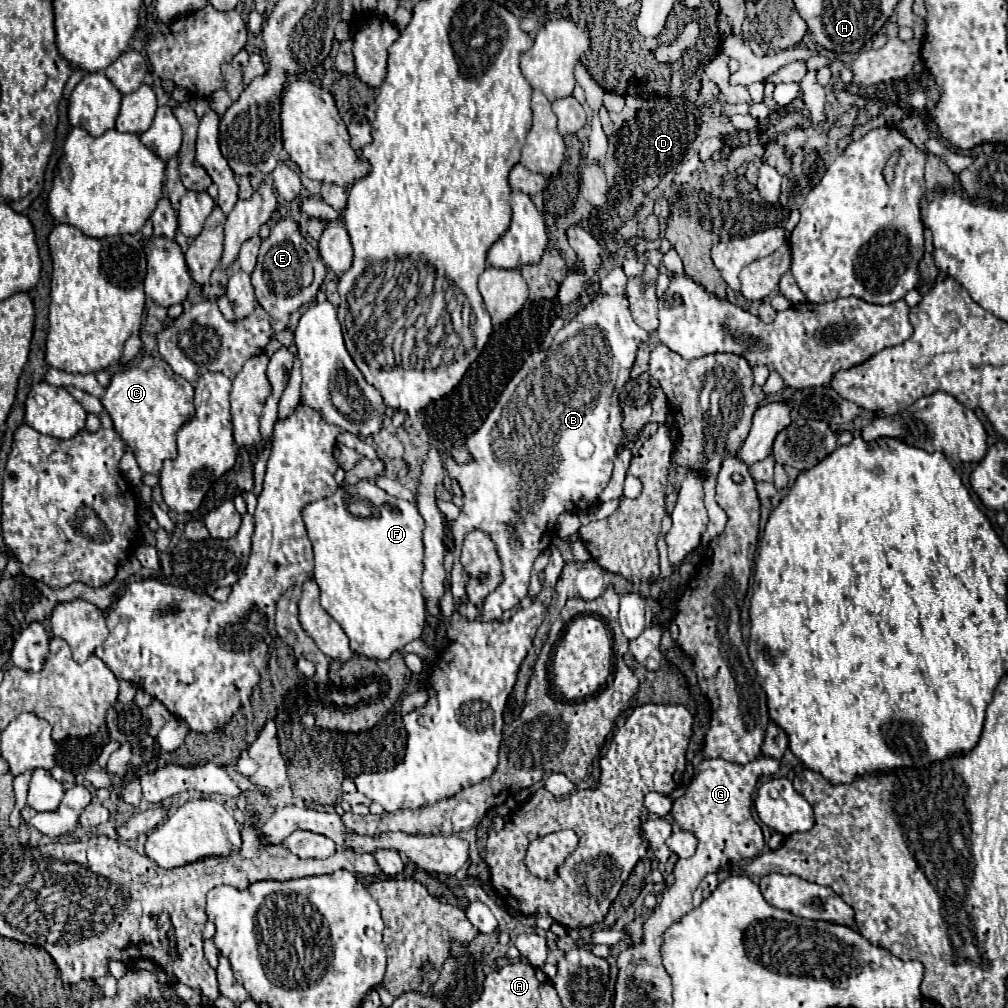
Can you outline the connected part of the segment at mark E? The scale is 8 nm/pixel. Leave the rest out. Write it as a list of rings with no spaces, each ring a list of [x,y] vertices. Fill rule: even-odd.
[[[291,218],[289,220],[279,220],[271,228],[271,234],[261,242],[259,260],[257,260],[257,266],[251,274],[253,288],[255,288],[255,298],[267,310],[267,314],[271,316],[273,332],[283,330],[289,322],[289,314],[315,298],[319,286],[323,284],[323,278],[325,278],[325,266],[321,262],[321,256],[319,256],[317,248],[313,248],[305,240],[305,236],[301,234],[295,220],[291,220]],[[303,272],[309,272],[307,298],[303,296],[303,292],[305,292],[303,290],[303,280],[301,280]]]

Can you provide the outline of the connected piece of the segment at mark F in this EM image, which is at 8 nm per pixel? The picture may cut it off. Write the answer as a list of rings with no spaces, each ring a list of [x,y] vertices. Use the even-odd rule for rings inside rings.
[[[359,480],[351,488],[339,486],[329,498],[311,502],[303,508],[303,522],[315,554],[315,582],[321,590],[321,606],[341,624],[355,654],[385,660],[395,650],[421,638],[425,628],[423,574],[423,528],[425,522],[413,502],[389,496],[371,480]]]

